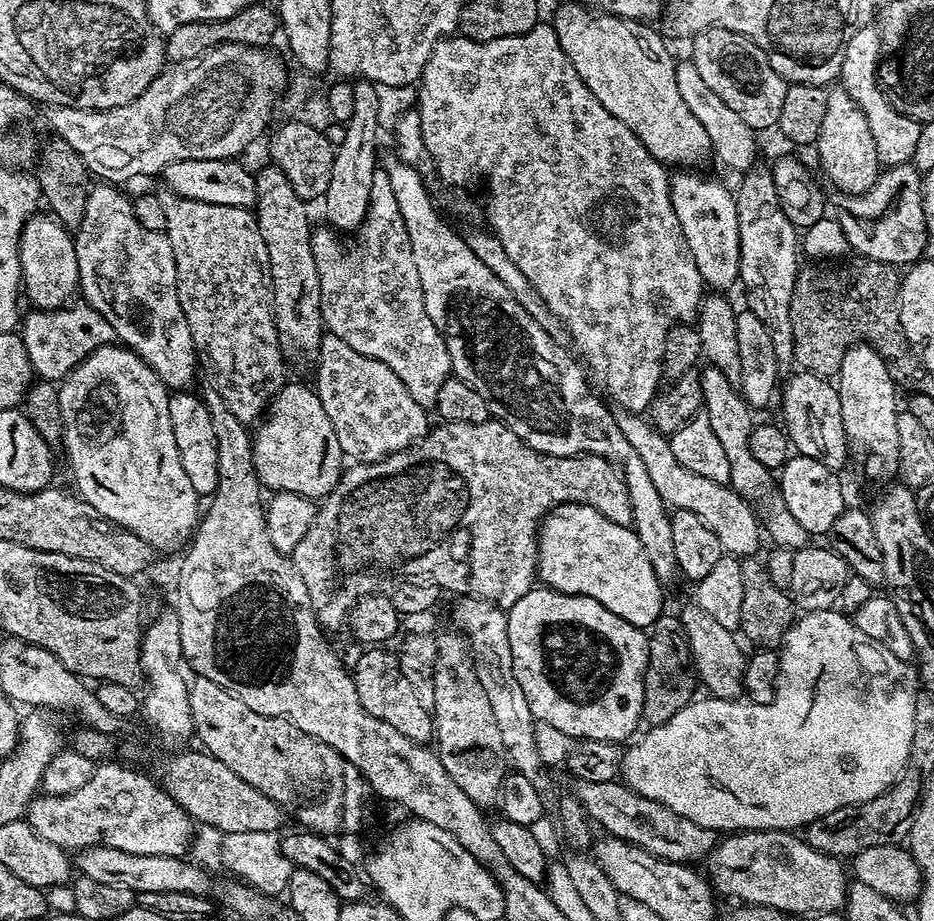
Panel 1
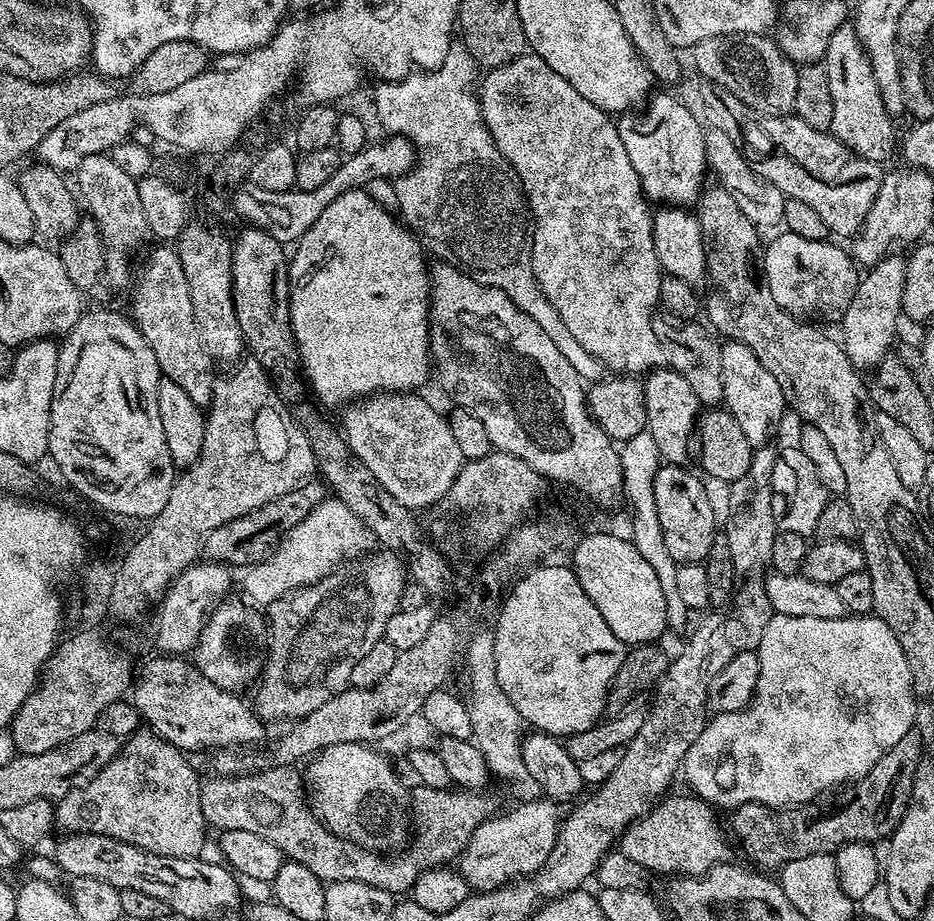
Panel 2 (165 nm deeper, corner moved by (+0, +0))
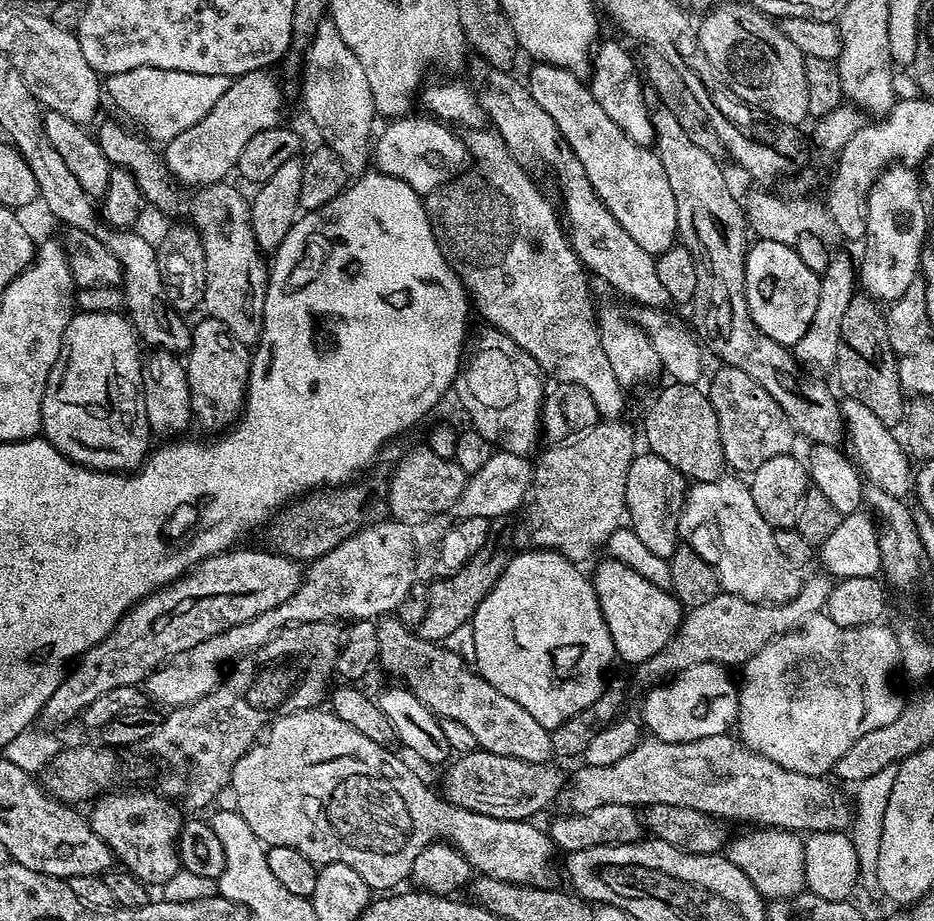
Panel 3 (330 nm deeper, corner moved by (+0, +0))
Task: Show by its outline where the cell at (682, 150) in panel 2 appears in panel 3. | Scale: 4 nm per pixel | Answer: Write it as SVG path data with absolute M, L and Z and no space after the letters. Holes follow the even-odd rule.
M603 40L595 45L590 57L590 87L594 98L598 106L602 106L602 110L606 110L606 114L610 114L614 122L618 122L618 126L631 140L645 146L651 145L654 137L650 104L644 101L645 89L642 87L642 76L637 63L635 66L627 50L618 41Z

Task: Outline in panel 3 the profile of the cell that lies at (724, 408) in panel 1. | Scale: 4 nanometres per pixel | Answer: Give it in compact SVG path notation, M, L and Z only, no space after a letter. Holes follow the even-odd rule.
M479 67L472 72L472 84L467 84L464 80L440 80L437 84L430 85L429 88L427 85L422 92L424 104L429 108L427 111L441 122L451 122L453 125L469 124L467 127L472 130L481 127L487 121L484 119L489 116L492 119L491 127L502 138L502 142L506 142L510 154L521 167L532 170L535 164L549 164L553 174L556 175L556 184L560 187L560 200L564 203L562 216L566 221L568 242L576 252L576 257L584 263L585 269L593 277L598 276L610 287L617 288L622 295L629 296L636 306L663 309L669 303L669 299L665 287L658 279L656 256L642 250L642 246L638 246L638 242L634 242L634 238L630 238L630 234L626 234L626 230L618 226L618 218L610 214L610 210L598 198L594 186L590 186L590 178L586 178L586 170L582 170L582 162L578 162L578 158L572 153L572 147L562 138L554 118L550 118L550 114L546 114L546 110L542 110L542 106L534 102L527 83L523 79L515 80L511 76L513 74L511 71L502 68Z

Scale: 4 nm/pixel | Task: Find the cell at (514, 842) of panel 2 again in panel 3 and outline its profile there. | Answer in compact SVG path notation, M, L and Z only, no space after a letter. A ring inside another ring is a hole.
M732 734L698 738L694 742L666 742L644 738L638 746L634 746L634 750L630 750L630 754L626 754L626 758L621 758L611 766L580 766L576 777L573 780L571 777L567 785L566 797L568 796L569 804L567 807L574 812L589 812L607 804L673 804L693 808L725 821L732 818L750 820L748 822L754 826L782 828L785 832L797 834L843 832L852 820L852 808L848 805L847 798L836 792L837 785L827 784L826 781L824 776L807 776L786 770L778 766L778 762L751 752Z

